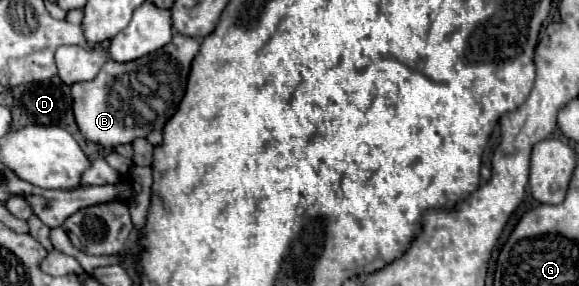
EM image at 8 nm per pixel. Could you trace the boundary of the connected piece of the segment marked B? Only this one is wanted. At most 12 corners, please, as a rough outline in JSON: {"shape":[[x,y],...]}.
{"shape":[[200,41],[110,59],[74,83],[86,141],[114,149],[162,131]]}

